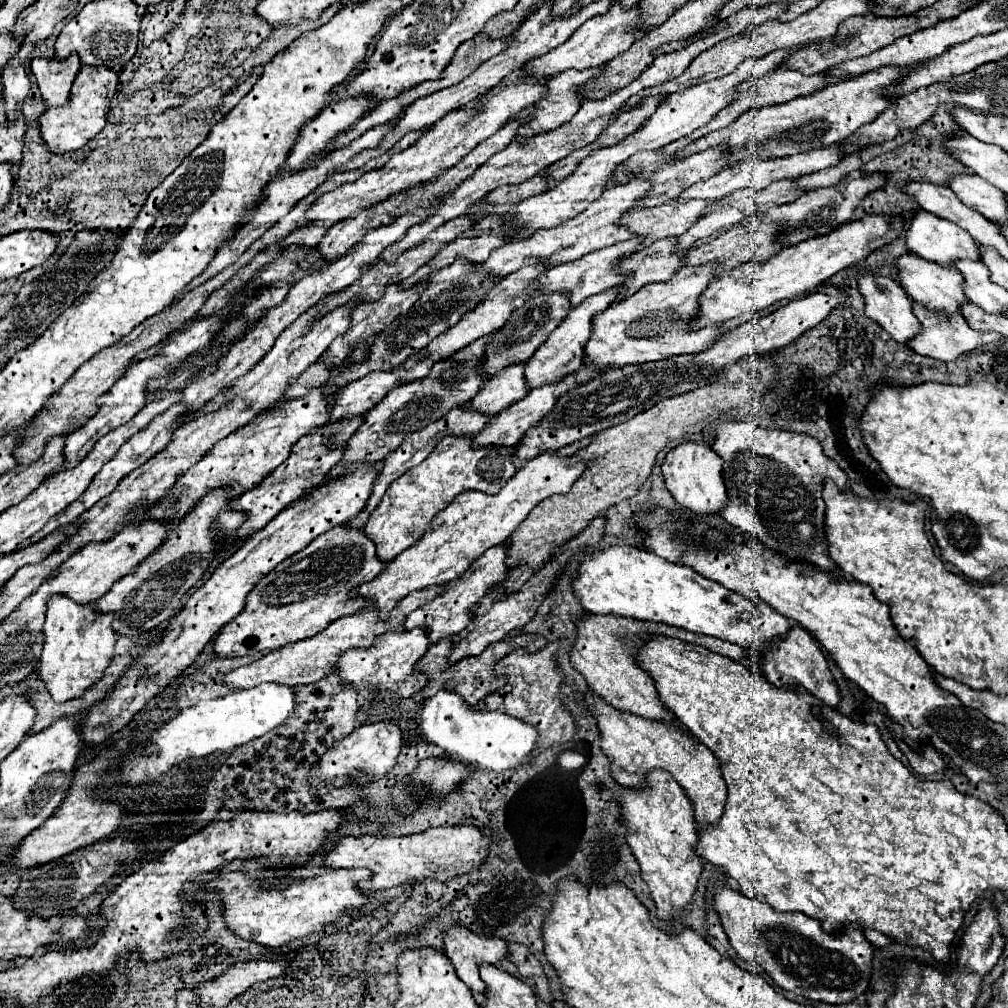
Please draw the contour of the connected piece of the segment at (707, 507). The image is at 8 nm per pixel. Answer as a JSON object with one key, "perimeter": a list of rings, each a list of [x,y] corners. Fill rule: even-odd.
{"perimeter":[[[682,442],[672,448],[662,462],[662,476],[666,480],[666,488],[672,492],[678,504],[692,512],[710,514],[720,512],[726,502],[726,488],[722,480],[722,458],[702,442]]]}

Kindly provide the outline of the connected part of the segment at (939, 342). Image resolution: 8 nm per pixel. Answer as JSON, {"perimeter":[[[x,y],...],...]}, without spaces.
{"perimeter":[[[920,302],[912,304],[912,312],[918,318],[922,330],[920,330],[920,334],[916,334],[914,338],[908,340],[908,346],[920,356],[930,356],[934,360],[950,362],[950,360],[956,360],[960,354],[966,354],[966,352],[970,352],[974,348],[980,348],[982,344],[996,342],[996,340],[1002,338],[1002,336],[998,336],[994,332],[976,332],[976,330],[972,330],[968,326],[968,322],[960,314],[952,314],[952,316],[938,314],[938,312],[928,310],[926,306],[920,306]]]}

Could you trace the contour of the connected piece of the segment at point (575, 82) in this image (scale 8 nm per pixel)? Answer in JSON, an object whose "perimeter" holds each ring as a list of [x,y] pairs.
{"perimeter":[[[590,68],[590,70],[582,70],[582,72],[580,72],[580,70],[566,70],[566,72],[558,74],[558,76],[554,76],[554,78],[546,84],[548,94],[546,94],[540,102],[534,102],[534,104],[530,104],[526,110],[522,110],[522,112],[514,114],[512,118],[508,118],[508,122],[510,122],[510,120],[526,120],[526,118],[530,118],[528,122],[524,122],[524,124],[518,128],[516,140],[522,142],[522,140],[526,140],[526,138],[532,138],[534,134],[544,134],[544,132],[550,132],[550,130],[558,128],[558,126],[570,122],[572,116],[574,116],[574,114],[578,112],[578,108],[580,108],[582,92],[578,90],[578,86],[582,86],[584,82],[588,82],[590,76],[598,76],[598,74],[600,74],[600,68]]]}

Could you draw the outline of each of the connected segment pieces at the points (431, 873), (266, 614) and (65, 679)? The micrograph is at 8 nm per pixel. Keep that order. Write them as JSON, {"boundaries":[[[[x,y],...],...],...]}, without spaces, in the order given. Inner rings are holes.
{"boundaries":[[[[438,826],[428,828],[426,832],[390,838],[390,836],[344,836],[336,842],[332,850],[322,858],[322,866],[328,868],[368,868],[372,876],[368,880],[360,880],[358,888],[366,892],[394,888],[398,884],[406,884],[410,880],[422,878],[452,878],[456,874],[466,874],[476,870],[484,858],[488,856],[488,838],[476,826]]],[[[336,526],[298,554],[280,562],[254,586],[244,610],[218,632],[214,654],[220,658],[250,656],[312,638],[334,620],[364,610],[368,600],[350,598],[350,590],[374,580],[382,570],[384,562],[376,558],[376,546],[362,530]]],[[[66,596],[50,598],[44,622],[44,650],[38,672],[54,702],[80,698],[104,676],[104,670],[114,658],[114,644],[118,638],[112,630],[112,620],[114,614],[98,614],[92,610],[92,606],[82,608],[82,604],[76,604]]]]}

